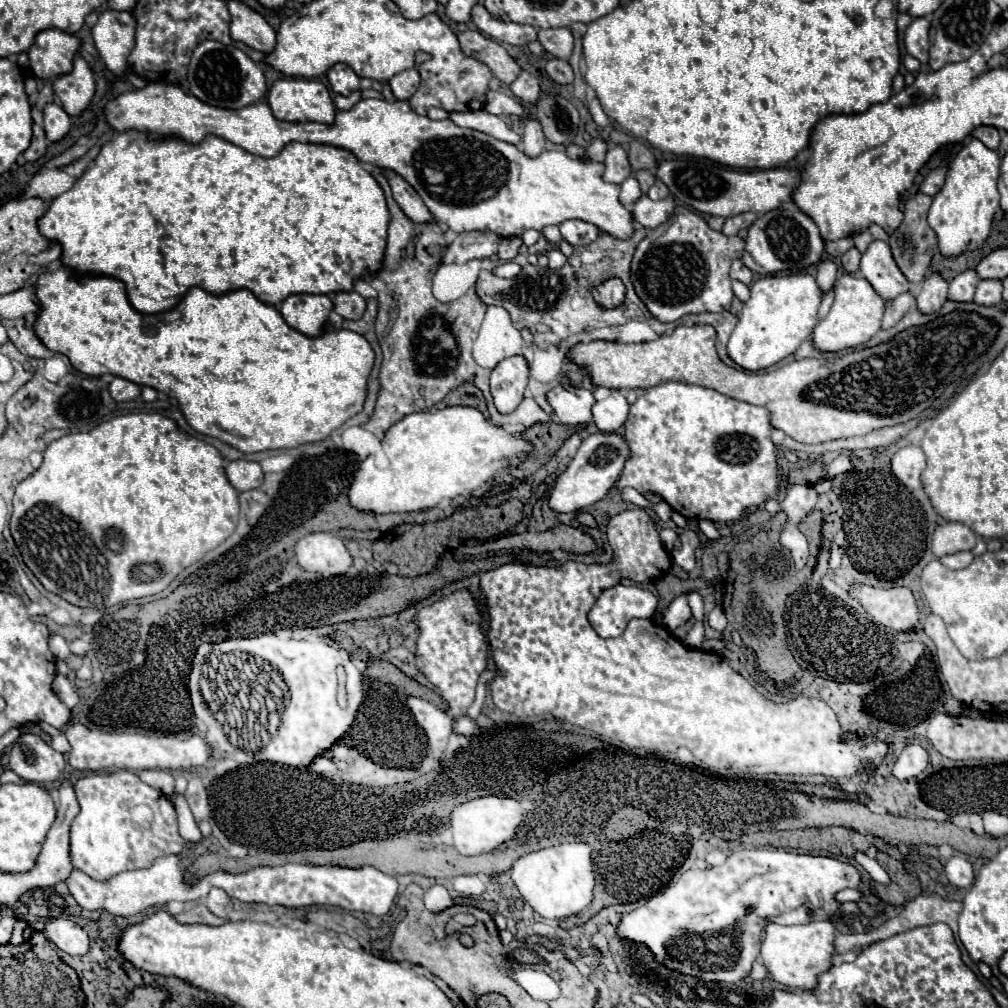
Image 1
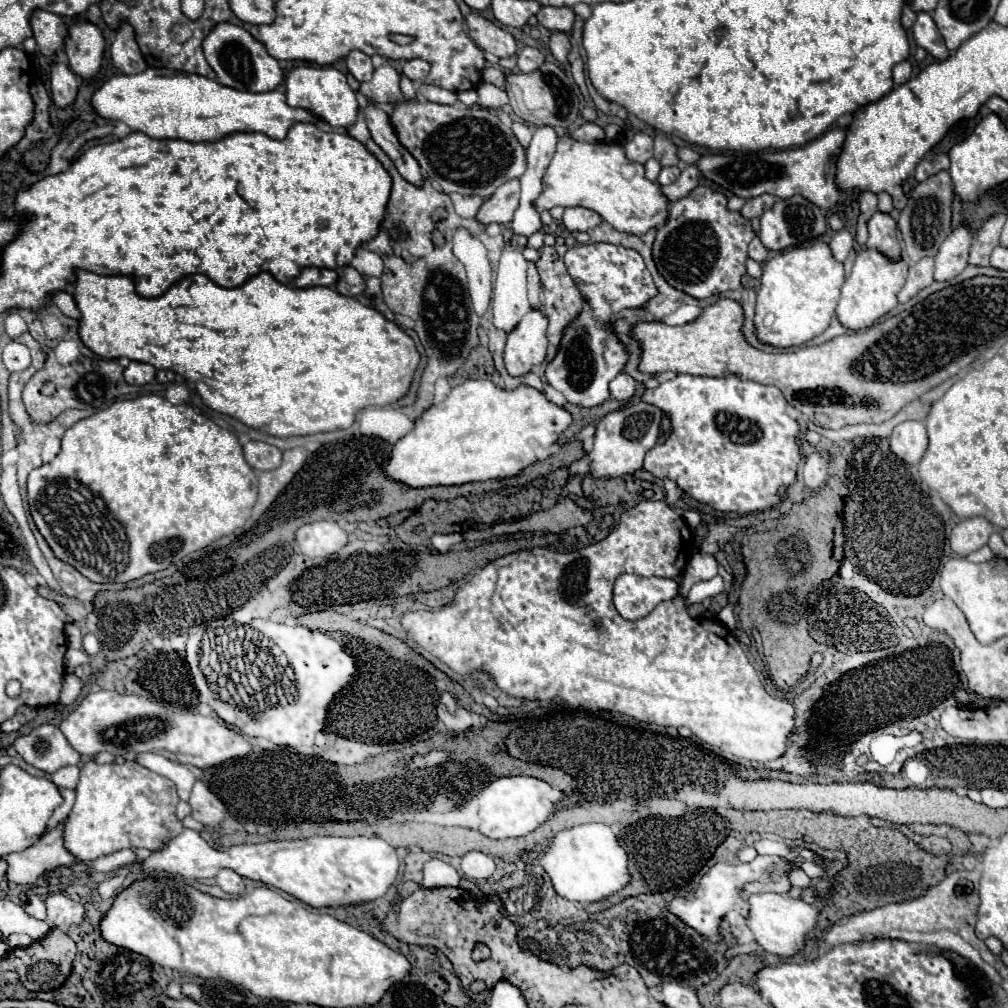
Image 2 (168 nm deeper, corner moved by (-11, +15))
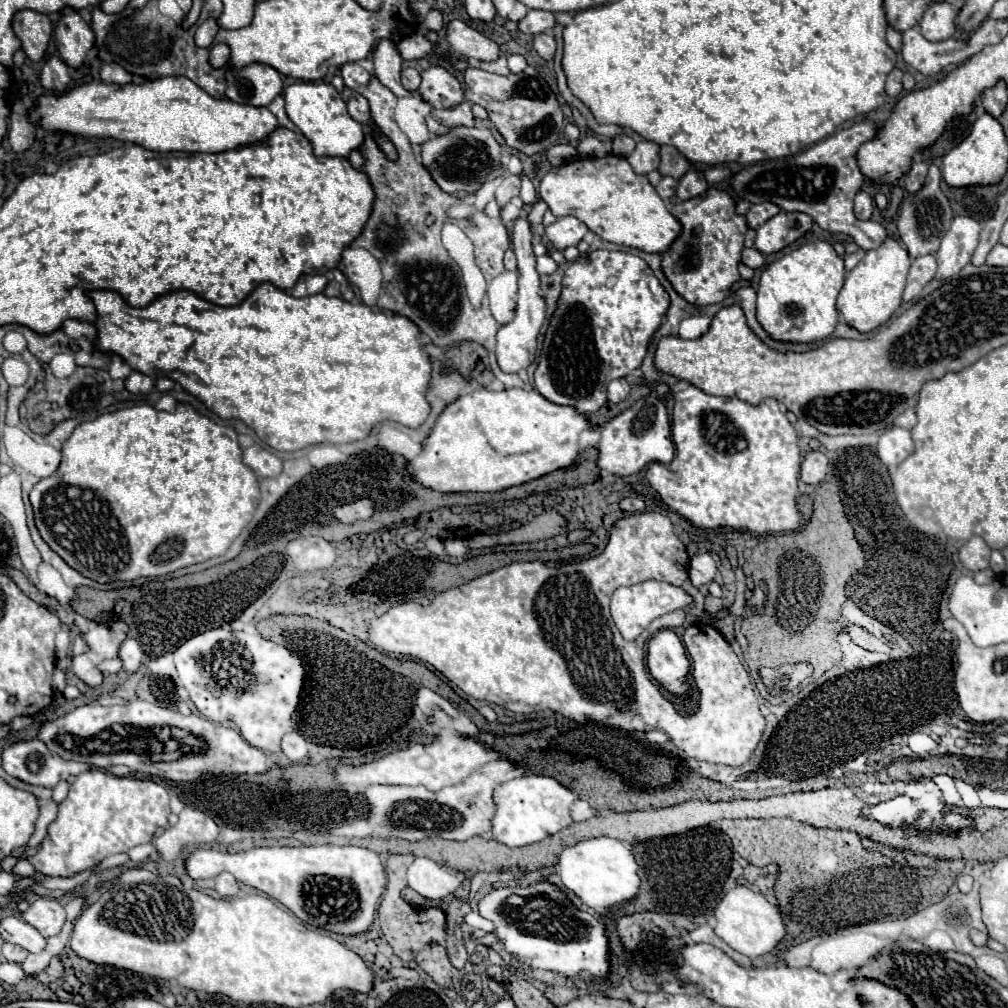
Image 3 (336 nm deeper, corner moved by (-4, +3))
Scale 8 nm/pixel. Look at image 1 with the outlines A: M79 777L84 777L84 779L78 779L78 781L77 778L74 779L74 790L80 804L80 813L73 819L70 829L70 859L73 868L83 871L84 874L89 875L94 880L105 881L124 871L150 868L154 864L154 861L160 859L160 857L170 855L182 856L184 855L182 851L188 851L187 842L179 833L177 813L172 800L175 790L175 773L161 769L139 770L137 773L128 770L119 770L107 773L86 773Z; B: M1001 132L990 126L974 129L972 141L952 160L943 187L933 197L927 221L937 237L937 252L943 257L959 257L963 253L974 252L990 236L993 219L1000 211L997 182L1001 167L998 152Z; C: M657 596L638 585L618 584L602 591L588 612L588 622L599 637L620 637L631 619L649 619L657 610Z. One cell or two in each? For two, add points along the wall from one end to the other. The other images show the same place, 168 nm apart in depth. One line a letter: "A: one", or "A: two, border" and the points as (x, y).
A: two, border (137, 773), (137, 776), (142, 781), (171, 798)
B: two, border (972, 138), (978, 138), (986, 146), (997, 151)
C: one

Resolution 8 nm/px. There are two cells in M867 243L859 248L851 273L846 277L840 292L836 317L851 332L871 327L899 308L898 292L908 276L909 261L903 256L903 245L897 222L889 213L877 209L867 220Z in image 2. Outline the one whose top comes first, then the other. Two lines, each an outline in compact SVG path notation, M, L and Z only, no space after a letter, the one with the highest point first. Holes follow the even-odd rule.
M877 209L867 220L866 231L868 231L868 238L863 248L880 250L883 255L892 260L903 257L900 231L891 214L880 212Z
M859 248L851 273L846 277L840 292L836 317L843 327L851 332L871 327L899 308L898 292L902 290L908 276L909 261L902 258L892 260L876 249Z

